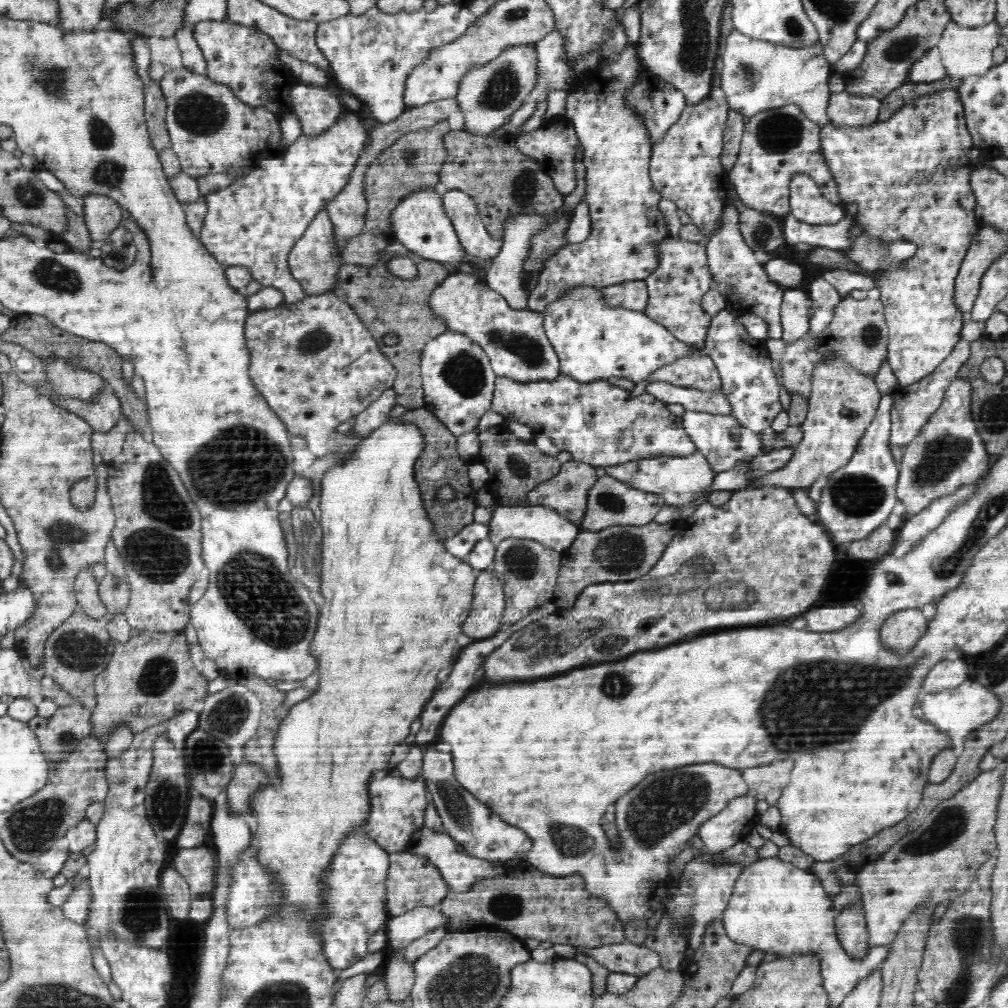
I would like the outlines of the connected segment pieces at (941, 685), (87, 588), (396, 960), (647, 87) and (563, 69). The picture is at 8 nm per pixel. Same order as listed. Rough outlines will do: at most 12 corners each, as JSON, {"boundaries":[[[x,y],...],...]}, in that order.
{"boundaries":[[[942,660],[922,685],[926,694],[960,686],[964,660]],[[92,568],[76,576],[78,607],[92,618],[108,614]],[[404,949],[385,966],[389,1001],[402,1004],[416,978]],[[642,64],[625,106],[654,145],[686,108],[682,91]],[[555,29],[536,43],[532,118],[518,135],[542,126],[550,90],[568,91],[577,73]]]}

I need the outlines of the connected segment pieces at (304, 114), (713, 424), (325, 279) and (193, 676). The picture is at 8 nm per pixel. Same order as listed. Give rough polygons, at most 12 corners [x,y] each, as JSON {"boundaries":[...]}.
{"boundaries":[[[291,88],[301,134],[328,130],[345,110],[327,88]],[[688,410],[684,430],[716,473],[766,453],[733,415]],[[327,205],[287,258],[306,296],[333,292],[345,264]],[[183,629],[138,630],[97,675],[95,735],[192,708],[210,679]]]}

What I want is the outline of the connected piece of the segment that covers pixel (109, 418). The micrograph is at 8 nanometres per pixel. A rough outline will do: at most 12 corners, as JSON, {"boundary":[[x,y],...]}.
{"boundary":[[108,384],[90,403],[49,397],[55,406],[109,432],[124,418]]}

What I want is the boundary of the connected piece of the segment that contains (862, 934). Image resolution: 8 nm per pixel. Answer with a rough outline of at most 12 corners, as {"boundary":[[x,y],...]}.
{"boundary":[[862,904],[835,920],[835,934],[852,958],[868,954],[869,933]]}

